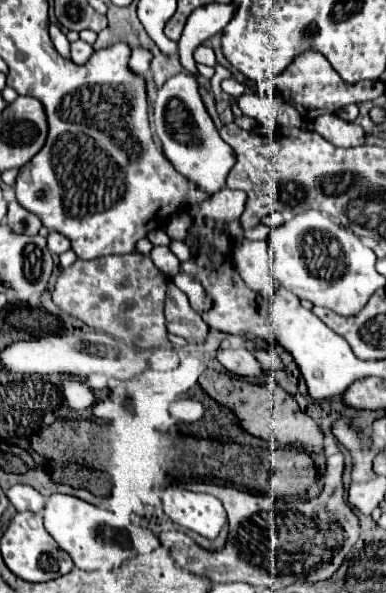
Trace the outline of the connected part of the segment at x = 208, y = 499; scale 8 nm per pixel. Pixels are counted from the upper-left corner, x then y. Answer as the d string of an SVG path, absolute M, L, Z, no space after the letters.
M168 487L162 493L162 503L164 513L174 523L192 529L208 539L216 539L220 529L226 525L224 507L212 495Z

